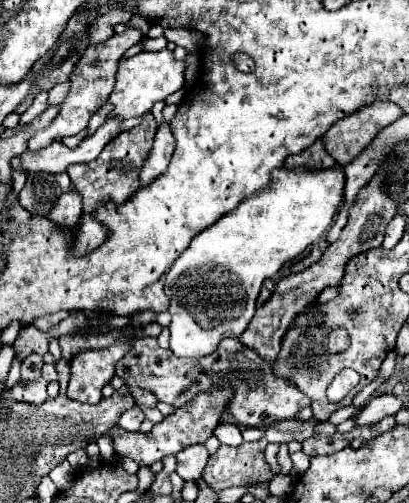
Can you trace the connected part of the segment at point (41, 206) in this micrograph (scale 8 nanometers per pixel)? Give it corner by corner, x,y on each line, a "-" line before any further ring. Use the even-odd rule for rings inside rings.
30,173
24,189
18,195
20,205
32,215
46,215
52,205
62,195
54,175
50,173

